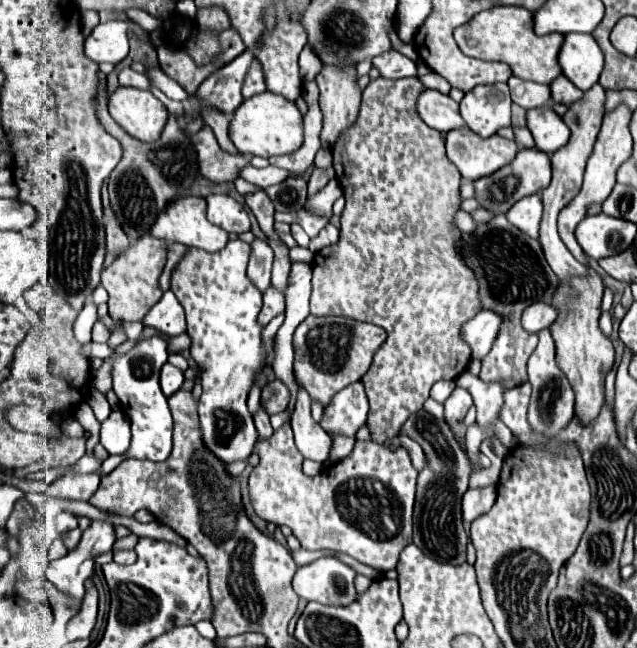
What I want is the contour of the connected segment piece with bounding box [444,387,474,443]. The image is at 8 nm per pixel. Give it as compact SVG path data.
M456 387L456 391L450 395L450 399L444 403L444 413L448 417L448 425L454 431L458 443L464 443L464 425L462 419L468 413L468 409L472 407L472 397L468 395L466 389Z

